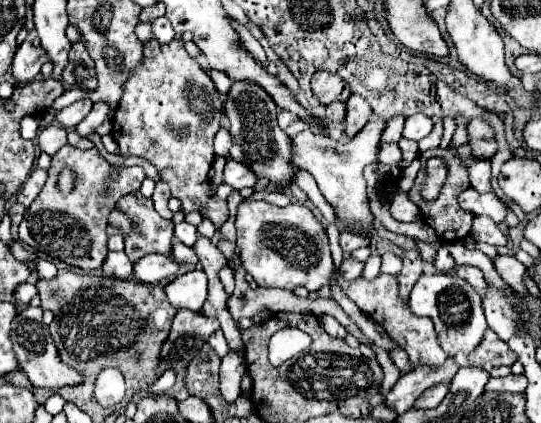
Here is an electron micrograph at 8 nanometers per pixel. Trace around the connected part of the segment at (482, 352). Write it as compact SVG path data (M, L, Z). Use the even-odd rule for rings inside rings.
M487 328L483 340L471 354L459 352L454 359L459 362L459 366L471 364L471 366L481 366L483 370L489 372L491 368L501 366L501 364L513 366L517 362L517 354L491 328Z

